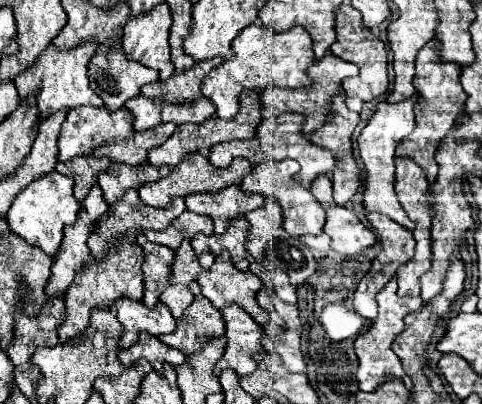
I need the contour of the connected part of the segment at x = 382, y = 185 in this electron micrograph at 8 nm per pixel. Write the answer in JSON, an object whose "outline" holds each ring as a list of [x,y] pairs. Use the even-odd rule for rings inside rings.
{"outline":[[[414,95],[414,99],[406,99],[402,103],[378,103],[378,109],[374,113],[374,117],[368,121],[368,125],[362,129],[360,137],[358,137],[358,151],[360,151],[360,159],[364,163],[364,211],[368,213],[382,213],[390,219],[394,219],[396,223],[400,223],[402,227],[408,227],[410,231],[414,231],[412,221],[408,219],[406,211],[402,209],[402,205],[398,203],[394,185],[396,185],[396,175],[394,175],[394,149],[398,147],[398,143],[402,143],[416,127],[416,119],[414,119],[414,101],[418,99],[418,95]]]}

